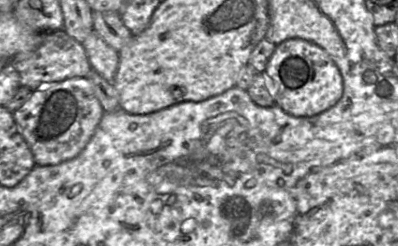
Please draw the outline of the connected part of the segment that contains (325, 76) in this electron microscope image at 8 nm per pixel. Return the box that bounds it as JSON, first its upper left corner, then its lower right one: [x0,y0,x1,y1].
[265,38,343,117]

